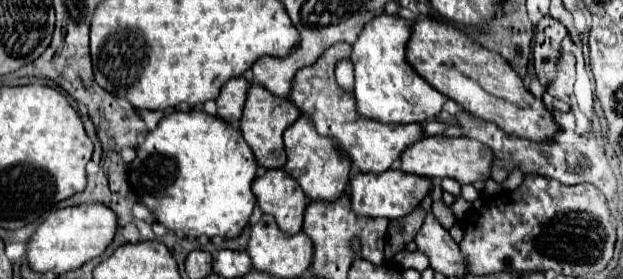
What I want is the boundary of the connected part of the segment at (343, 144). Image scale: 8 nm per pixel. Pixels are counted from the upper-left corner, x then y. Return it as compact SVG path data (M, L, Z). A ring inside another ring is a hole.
M337 42L329 46L313 66L301 68L297 72L289 100L295 102L303 114L309 114L313 118L313 124L321 136L331 136L339 142L341 152L351 158L353 166L359 172L385 172L397 158L401 158L401 150L405 150L405 146L411 146L425 136L423 126L381 126L381 122L357 118L357 104L353 102L353 96L335 82L333 74L335 64L349 56L351 44Z

